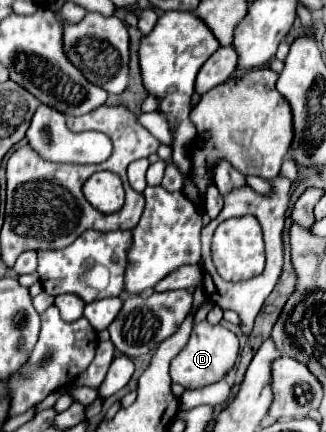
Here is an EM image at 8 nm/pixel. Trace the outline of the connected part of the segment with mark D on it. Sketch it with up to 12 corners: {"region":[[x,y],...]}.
{"region":[[209,321],[195,323],[171,361],[185,389],[221,381],[235,367],[239,339]]}

